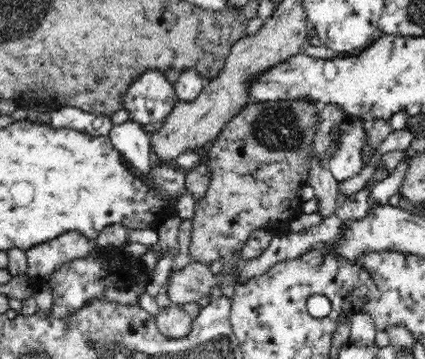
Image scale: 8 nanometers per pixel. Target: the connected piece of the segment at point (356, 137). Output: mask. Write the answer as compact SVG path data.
M348 115L339 124L336 140L332 141L337 151L329 160L329 170L338 183L354 178L364 166L361 157L361 148L366 140L363 123L361 118Z

